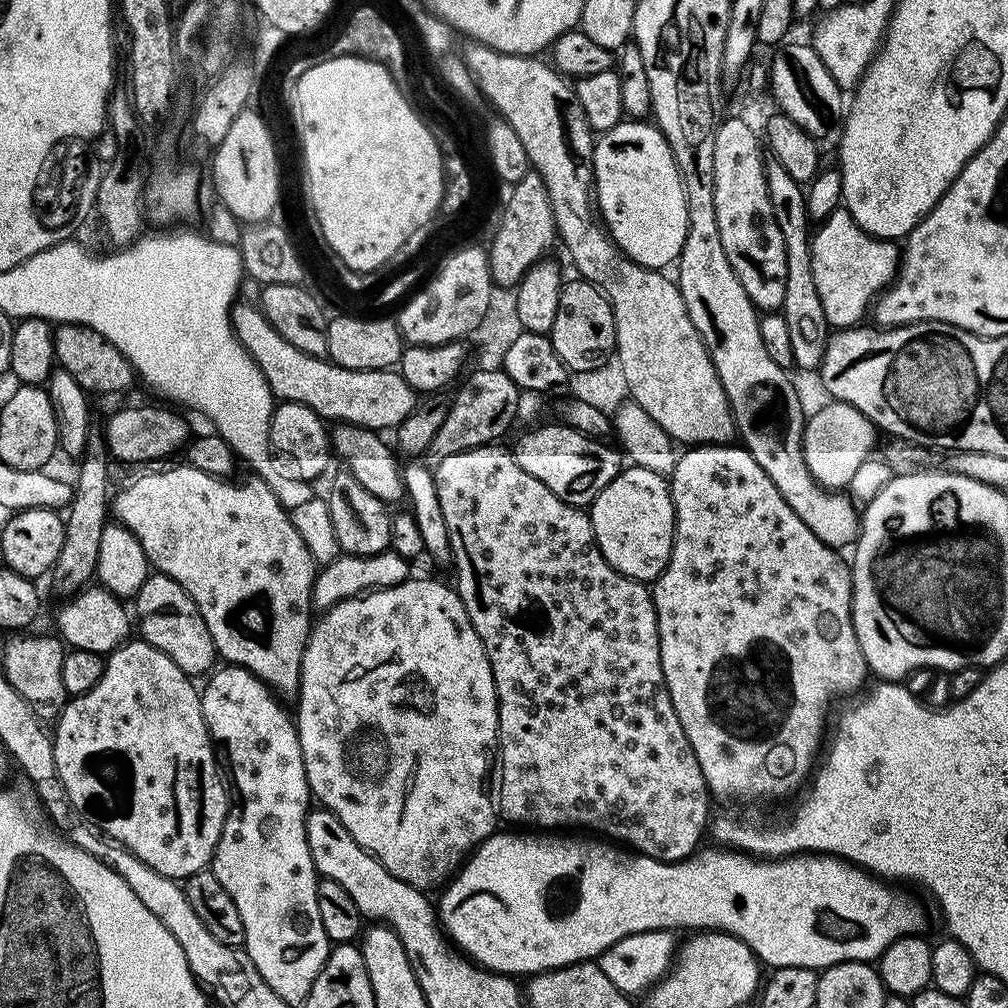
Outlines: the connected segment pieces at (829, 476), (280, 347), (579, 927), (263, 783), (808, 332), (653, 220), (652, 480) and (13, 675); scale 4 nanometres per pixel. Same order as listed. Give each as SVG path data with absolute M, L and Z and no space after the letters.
M828 402L825 408L807 417L804 425L804 461L810 474L829 490L847 489L847 484L860 472L876 444L878 429L854 406L843 402Z
M237 302L232 305L231 313L236 339L262 370L277 401L302 403L325 421L336 420L332 422L369 430L395 430L417 407L418 393L399 371L375 368L359 372L353 368L339 368L327 358L319 360L316 356L308 356L312 354L281 334L259 307L251 308L248 304Z
M503 830L497 831L495 834L483 840L480 847L468 857L466 863L457 871L456 875L452 877L450 883L439 893L440 904L438 900L438 919L441 929L446 933L449 941L463 955L467 956L469 960L480 965L481 968L488 969L489 972L498 972L506 976L513 978L531 978L536 975L537 972L549 972L555 968L565 968L571 964L583 964L585 962L595 961L603 954L610 946L617 944L622 938L627 936L633 936L639 932L663 932L665 930L677 930L676 928L696 928L692 930L715 930L718 932L729 932L731 936L737 936L742 942L746 942L746 946L750 946L750 950L756 955L757 960L761 965L767 966L769 969L775 970L778 968L785 968L786 966L802 966L803 968L815 968L817 970L823 970L829 968L832 964L842 964L845 960L858 960L861 962L876 962L879 961L881 954L886 951L891 944L898 938L903 936L911 936L921 931L920 927L924 924L924 912L915 904L912 900L907 900L900 892L895 892L895 887L889 886L885 881L867 873L862 868L857 868L855 864L848 863L847 860L837 860L834 856L825 856L823 854L797 854L795 856L786 856L783 858L757 858L747 855L739 850L716 850L720 852L704 852L693 855L687 860L681 860L674 864L668 864L664 860L655 860L649 856L642 856L638 852L631 850L625 850L623 847L617 846L612 842L605 842L600 838L584 838L588 840L579 840L579 835L576 834L541 834L536 830L508 830L512 832L503 832Z
M232 666L220 667L217 667L207 677L207 680L209 679L208 685L202 688L200 692L202 718L208 727L209 737L214 741L215 747L222 753L223 763L224 760L228 763L226 776L230 781L228 817L224 820L224 829L216 847L216 854L212 857L210 871L218 878L218 882L222 882L222 886L226 886L226 894L230 894L230 898L234 898L234 906L238 906L238 914L242 914L242 926L244 927L244 943L242 947L254 962L258 974L262 974L266 986L270 986L270 990L274 990L274 994L278 994L278 998L282 998L289 1006L300 1006L303 1005L304 999L310 994L310 990L314 986L314 982L318 978L318 974L322 970L322 966L326 962L330 951L330 941L326 930L322 930L322 917L318 915L318 894L316 893L318 873L314 866L314 858L310 854L310 846L308 845L308 814L310 811L308 800L310 801L310 793L308 790L308 779L306 778L306 766L302 758L302 746L296 733L296 721L293 713L289 709L287 712L280 705L283 703L281 703L276 693L268 685L262 683L252 672L237 670Z
M769 159L764 165L766 190L770 194L770 210L774 210L774 222L782 230L782 242L786 242L786 294L782 315L790 334L790 350L797 369L819 369L824 361L830 325L822 310L822 298L818 298L818 286L814 286L812 269L812 242L810 219L807 210L805 185L799 184L776 160Z
M628 118L603 133L595 141L593 150L594 204L599 219L613 242L629 260L646 268L664 270L667 264L675 265L682 254L688 229L686 194L676 159L660 129L652 122Z
M635 466L625 467L592 501L590 515L594 538L611 568L629 576L631 580L641 582L652 582L662 575L672 553L672 539L676 536L676 511L672 490L665 477L652 470Z
M16 634L12 641L4 648L4 668L2 674L14 686L14 690L24 699L32 708L32 712L41 722L52 722L63 712L65 704L70 697L66 686L62 686L62 662L66 645L59 635L52 636L24 636L28 634Z

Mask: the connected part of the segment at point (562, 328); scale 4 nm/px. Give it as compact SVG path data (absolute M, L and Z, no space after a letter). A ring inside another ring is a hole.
M581 278L565 279L560 285L558 310L554 314L554 326L550 339L558 358L569 373L592 371L602 367L616 352L614 310L600 287Z

